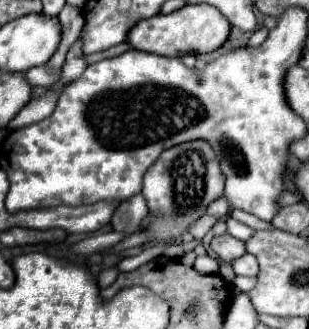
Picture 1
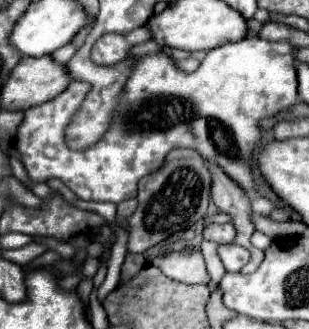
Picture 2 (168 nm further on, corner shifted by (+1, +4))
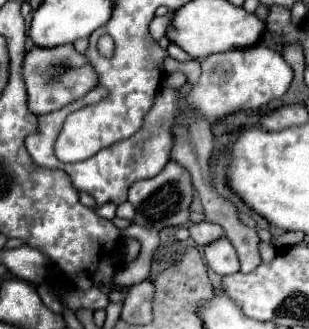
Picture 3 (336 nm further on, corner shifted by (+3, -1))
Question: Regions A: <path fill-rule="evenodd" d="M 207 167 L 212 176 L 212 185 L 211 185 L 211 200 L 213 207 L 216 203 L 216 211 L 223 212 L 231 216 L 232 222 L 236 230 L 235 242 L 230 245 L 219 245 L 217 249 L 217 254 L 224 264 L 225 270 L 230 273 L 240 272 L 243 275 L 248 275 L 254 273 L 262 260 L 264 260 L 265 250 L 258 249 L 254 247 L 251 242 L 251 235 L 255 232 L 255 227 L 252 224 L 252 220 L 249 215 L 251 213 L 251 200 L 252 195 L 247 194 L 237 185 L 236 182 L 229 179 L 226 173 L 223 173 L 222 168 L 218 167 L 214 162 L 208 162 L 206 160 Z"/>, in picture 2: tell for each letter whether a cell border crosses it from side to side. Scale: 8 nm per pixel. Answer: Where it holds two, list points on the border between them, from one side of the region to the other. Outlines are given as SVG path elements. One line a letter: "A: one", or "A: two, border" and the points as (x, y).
A: two, border (235, 241), (250, 254), (245, 265), (238, 271)

